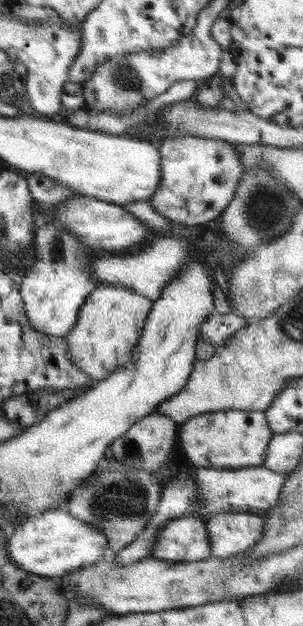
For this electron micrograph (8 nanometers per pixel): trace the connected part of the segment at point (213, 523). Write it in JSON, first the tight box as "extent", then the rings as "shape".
{"extent":[205,512,265,559],"shape":[[[262,512],[211,514],[205,521],[211,542],[210,557],[225,559],[253,547],[263,537],[265,516]]]}

